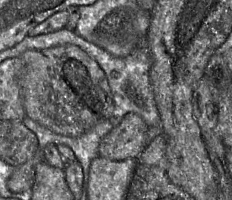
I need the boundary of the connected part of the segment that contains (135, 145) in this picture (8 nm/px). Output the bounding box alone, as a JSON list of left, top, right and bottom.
[99,114,148,161]

